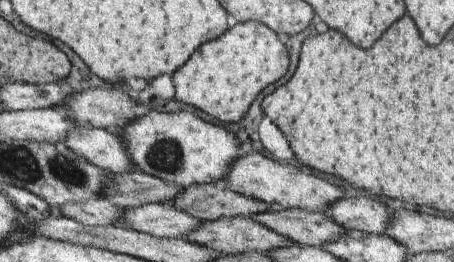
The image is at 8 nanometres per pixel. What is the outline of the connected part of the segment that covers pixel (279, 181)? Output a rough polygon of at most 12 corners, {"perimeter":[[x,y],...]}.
{"perimeter":[[257,151],[220,184],[283,209],[325,211],[344,189]]}

